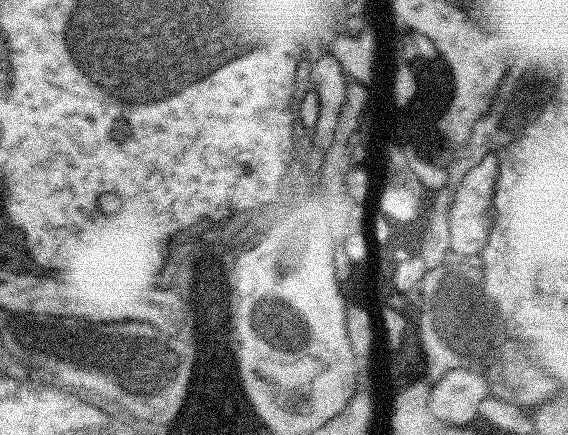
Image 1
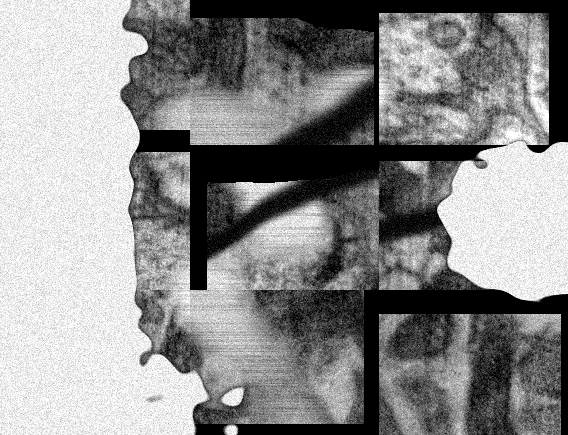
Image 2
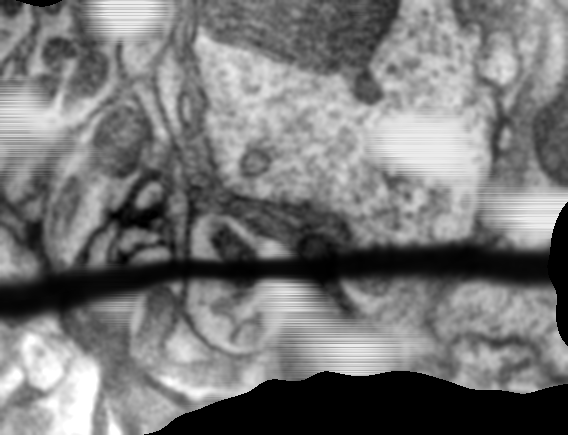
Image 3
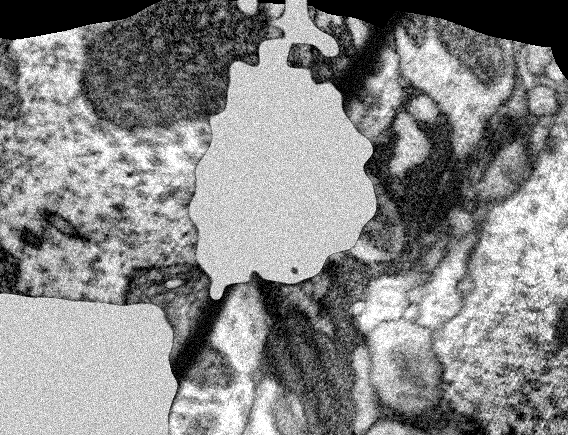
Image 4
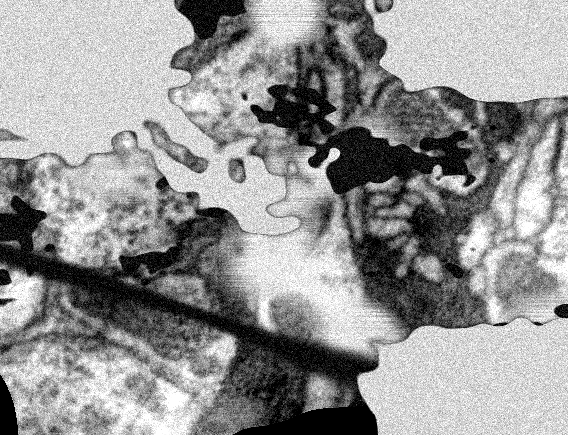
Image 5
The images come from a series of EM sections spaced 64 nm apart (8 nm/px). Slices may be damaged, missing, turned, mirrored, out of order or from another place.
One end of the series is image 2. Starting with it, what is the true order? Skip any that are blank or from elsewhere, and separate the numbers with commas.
2, 4, 5, 1, 3

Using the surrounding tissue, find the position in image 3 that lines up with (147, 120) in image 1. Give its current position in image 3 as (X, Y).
(340, 83)

